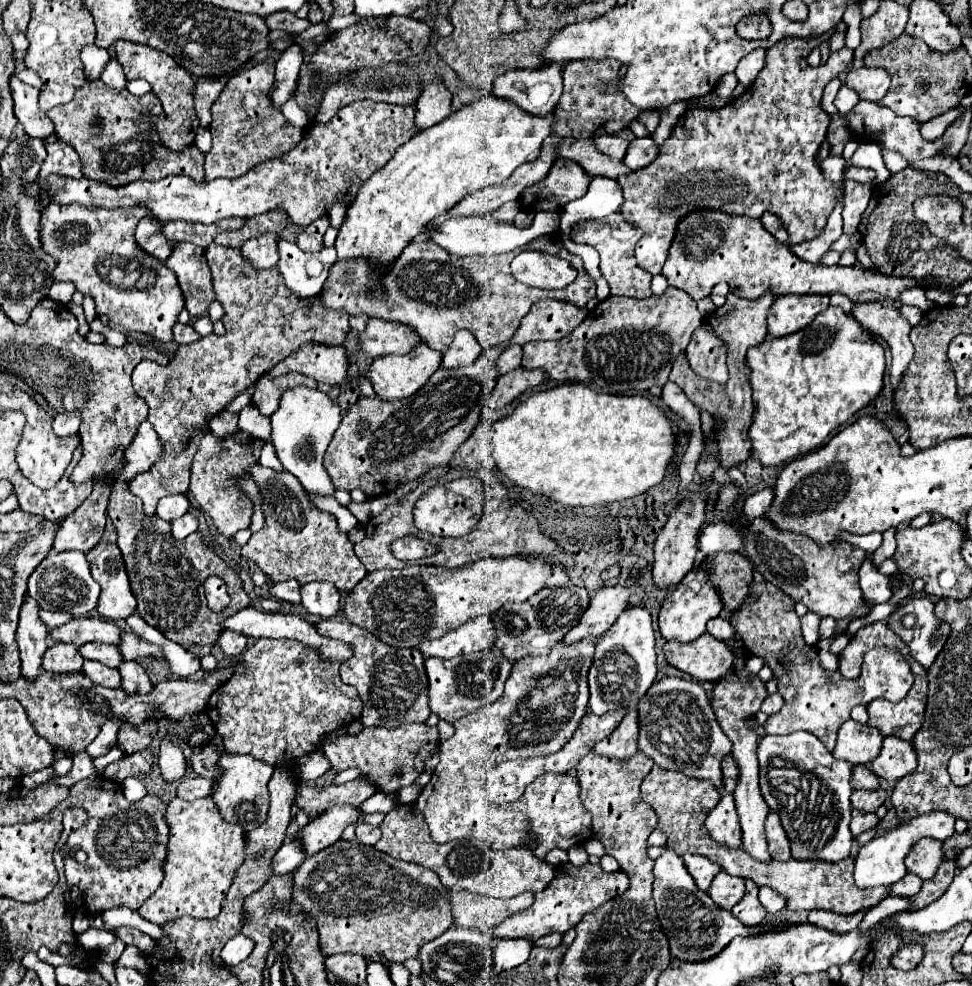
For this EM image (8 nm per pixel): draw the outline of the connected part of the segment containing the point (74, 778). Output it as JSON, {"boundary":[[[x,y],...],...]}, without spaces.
{"boundary":[[[79,752],[79,754],[73,756],[73,768],[71,768],[71,772],[67,776],[63,776],[63,780],[55,778],[55,784],[71,788],[73,784],[77,784],[79,780],[89,778],[89,776],[97,776],[93,760],[91,760],[91,756],[87,752]]]}

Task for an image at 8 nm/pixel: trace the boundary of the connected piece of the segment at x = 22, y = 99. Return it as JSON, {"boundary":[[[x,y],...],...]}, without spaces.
{"boundary":[[[11,78],[11,94],[15,100],[15,118],[25,128],[25,132],[33,138],[49,138],[55,134],[55,126],[45,112],[37,106],[39,88],[23,84],[19,78]]]}

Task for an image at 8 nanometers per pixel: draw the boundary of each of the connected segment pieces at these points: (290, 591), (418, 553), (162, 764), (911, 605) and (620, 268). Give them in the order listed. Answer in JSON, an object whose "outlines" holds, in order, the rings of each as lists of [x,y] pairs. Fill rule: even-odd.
{"outlines":[[[[285,580],[285,582],[275,582],[269,584],[269,596],[289,602],[289,604],[299,604],[301,596],[299,596],[299,582],[297,580]]],[[[405,536],[405,538],[392,543],[391,551],[397,559],[413,561],[437,554],[437,546],[427,540],[415,538],[415,536]]],[[[163,741],[160,745],[157,763],[163,778],[173,778],[186,772],[187,759],[182,751],[171,742]]],[[[907,598],[907,602],[887,620],[889,628],[901,636],[909,646],[911,656],[923,668],[933,664],[951,632],[947,622],[937,620],[933,608],[935,604],[929,598]]],[[[619,212],[600,220],[580,221],[571,230],[571,240],[593,246],[601,256],[601,274],[609,282],[613,296],[631,296],[631,298],[649,298],[651,296],[651,274],[637,266],[635,244],[641,238],[641,230],[629,224]]]]}

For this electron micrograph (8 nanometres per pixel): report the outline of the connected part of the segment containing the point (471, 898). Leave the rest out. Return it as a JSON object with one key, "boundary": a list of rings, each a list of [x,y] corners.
{"boundary":[[[449,890],[449,902],[453,908],[453,926],[491,928],[505,918],[529,908],[529,904],[533,904],[533,894],[525,892],[515,898],[491,898],[467,890]]]}

